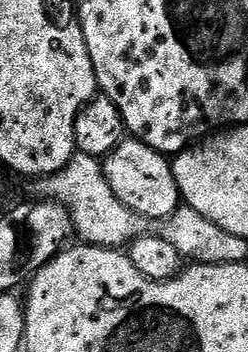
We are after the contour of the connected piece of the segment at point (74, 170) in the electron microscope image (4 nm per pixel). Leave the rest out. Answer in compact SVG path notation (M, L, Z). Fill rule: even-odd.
M76 152L73 158L58 173L40 178L40 196L58 201L65 206L72 228L80 240L87 245L102 245L104 249L128 246L135 237L148 234L151 222L147 217L140 217L131 211L113 194L105 178L102 162L86 153Z

